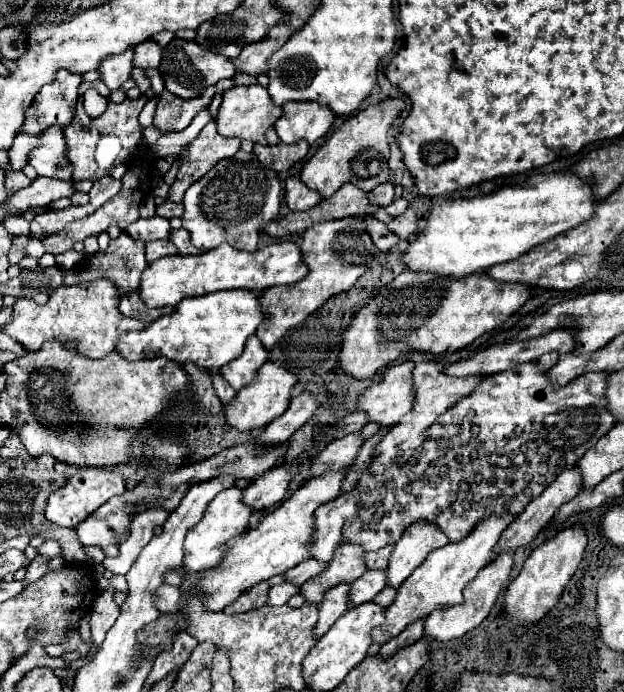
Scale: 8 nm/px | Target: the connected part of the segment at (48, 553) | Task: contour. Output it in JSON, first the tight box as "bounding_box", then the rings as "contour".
{"bounding_box":[38,540,62,558],"contour":[[[47,540],[38,548],[38,554],[47,558],[54,558],[60,556],[62,550],[57,541]]]}

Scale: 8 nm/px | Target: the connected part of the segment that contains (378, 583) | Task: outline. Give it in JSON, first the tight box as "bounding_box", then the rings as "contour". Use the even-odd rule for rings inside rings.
{"bounding_box":[349,570,387,606],"contour":[[[367,570],[365,576],[357,578],[351,584],[351,594],[349,600],[353,606],[369,602],[377,596],[377,592],[381,592],[387,584],[387,570]]]}

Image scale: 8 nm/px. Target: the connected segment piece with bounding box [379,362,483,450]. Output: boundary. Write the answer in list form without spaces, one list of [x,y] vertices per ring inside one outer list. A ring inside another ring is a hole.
[[[421,362],[421,364],[415,366],[415,370],[413,370],[413,384],[415,384],[415,406],[413,406],[413,412],[409,412],[399,424],[395,424],[389,430],[389,434],[379,444],[379,450],[395,448],[401,442],[419,436],[425,428],[429,428],[433,424],[433,420],[437,420],[445,410],[449,410],[453,404],[457,404],[459,400],[469,396],[475,390],[475,386],[483,380],[483,376],[467,376],[467,378],[449,376],[449,374],[443,372],[443,368],[445,366],[441,362]]]

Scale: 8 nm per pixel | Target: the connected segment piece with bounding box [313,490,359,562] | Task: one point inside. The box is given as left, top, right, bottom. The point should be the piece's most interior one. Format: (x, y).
(330, 518)

